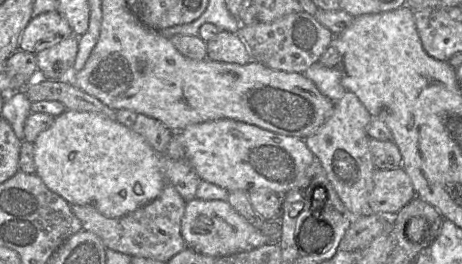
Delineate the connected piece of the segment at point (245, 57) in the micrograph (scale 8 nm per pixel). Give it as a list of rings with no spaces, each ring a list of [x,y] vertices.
[[[220,31],[206,43],[207,58],[212,61],[245,65],[251,61],[249,50],[237,34]]]

